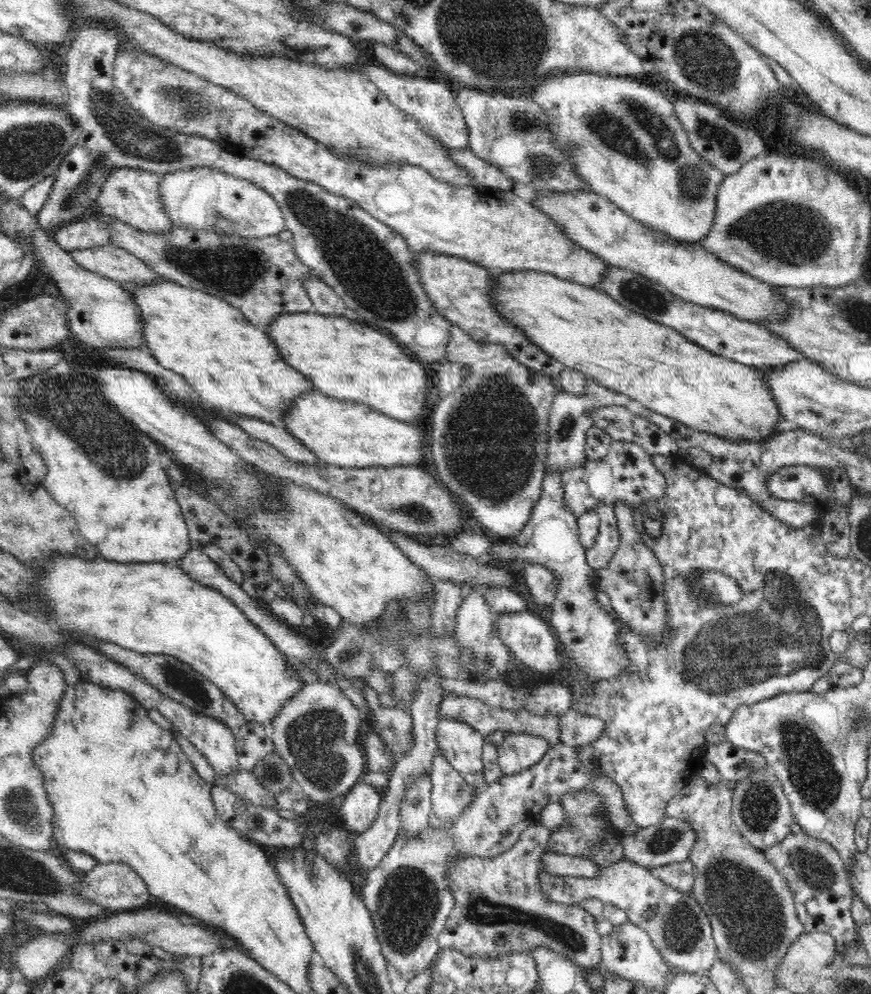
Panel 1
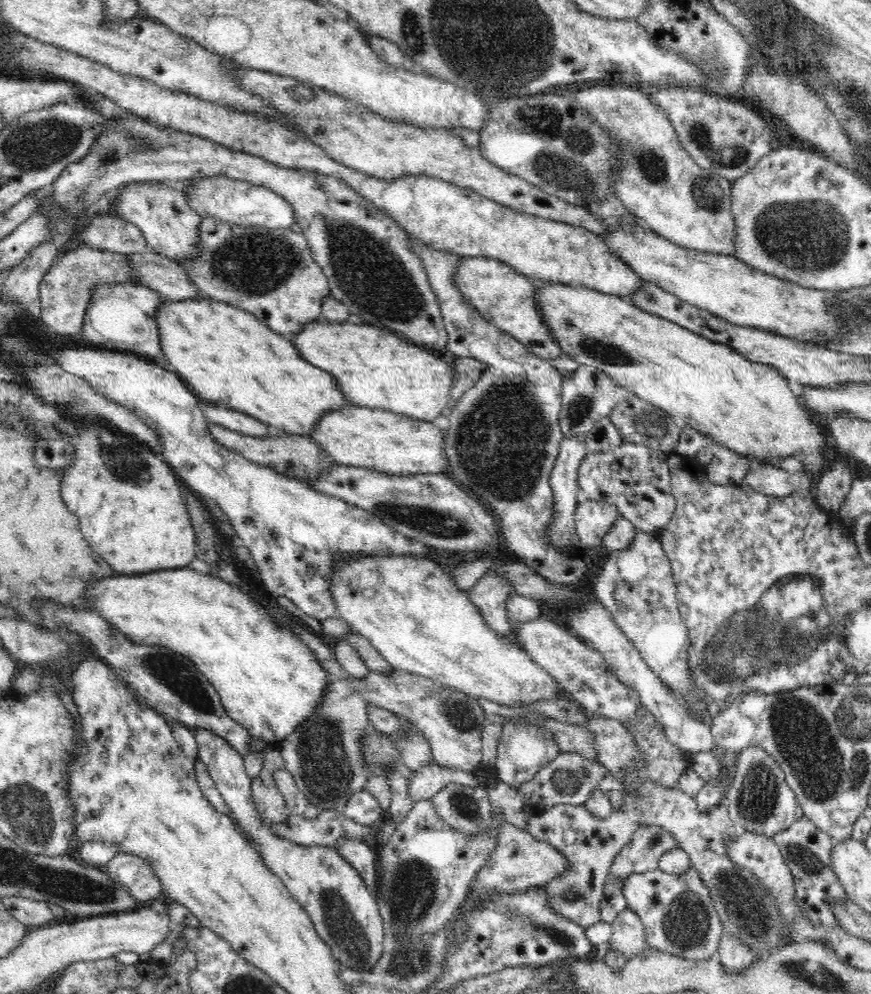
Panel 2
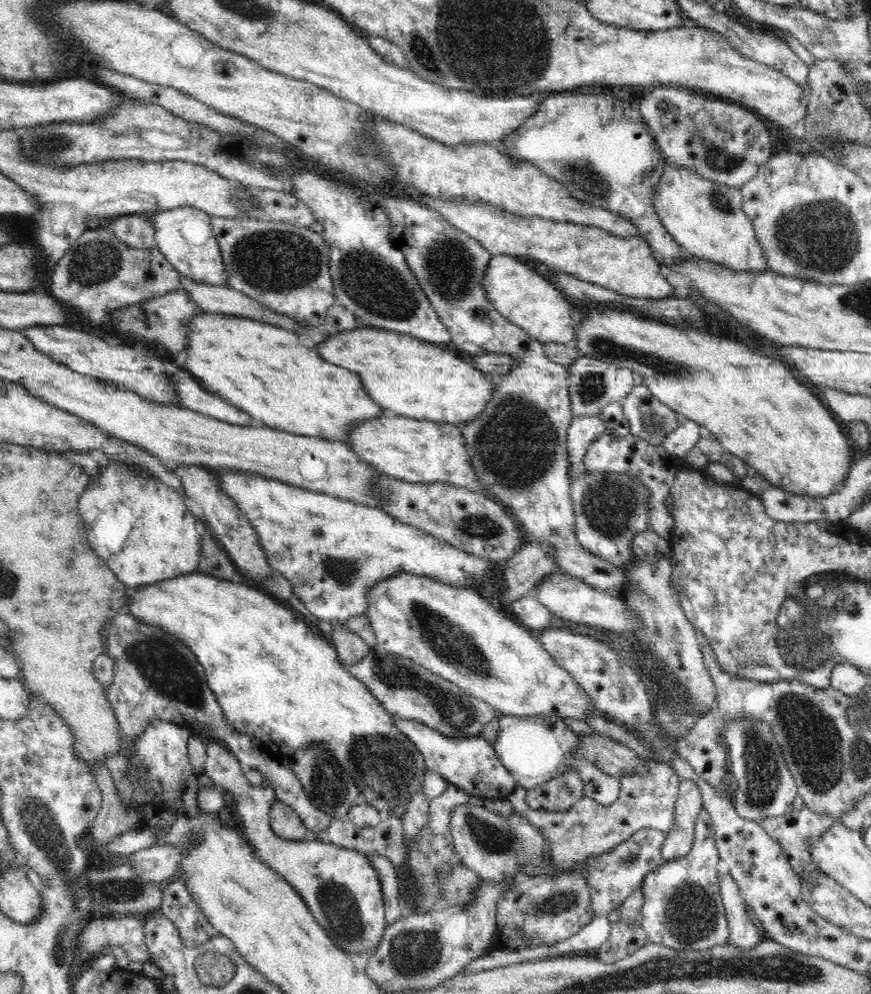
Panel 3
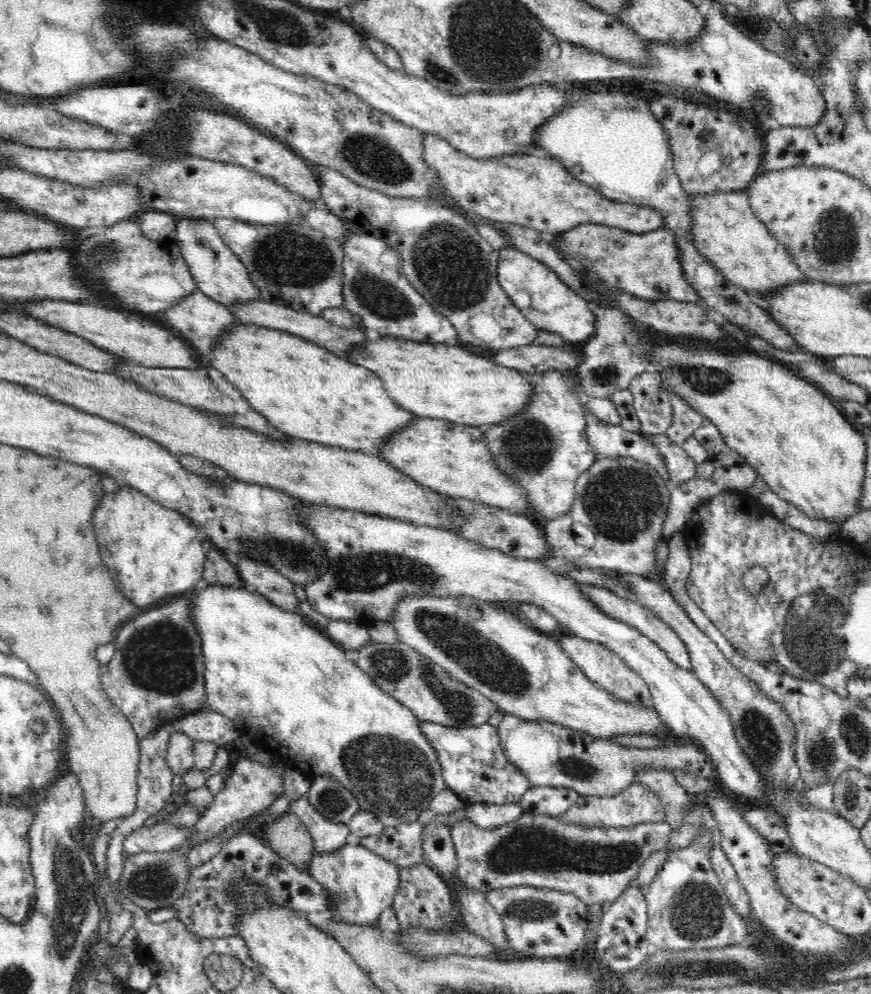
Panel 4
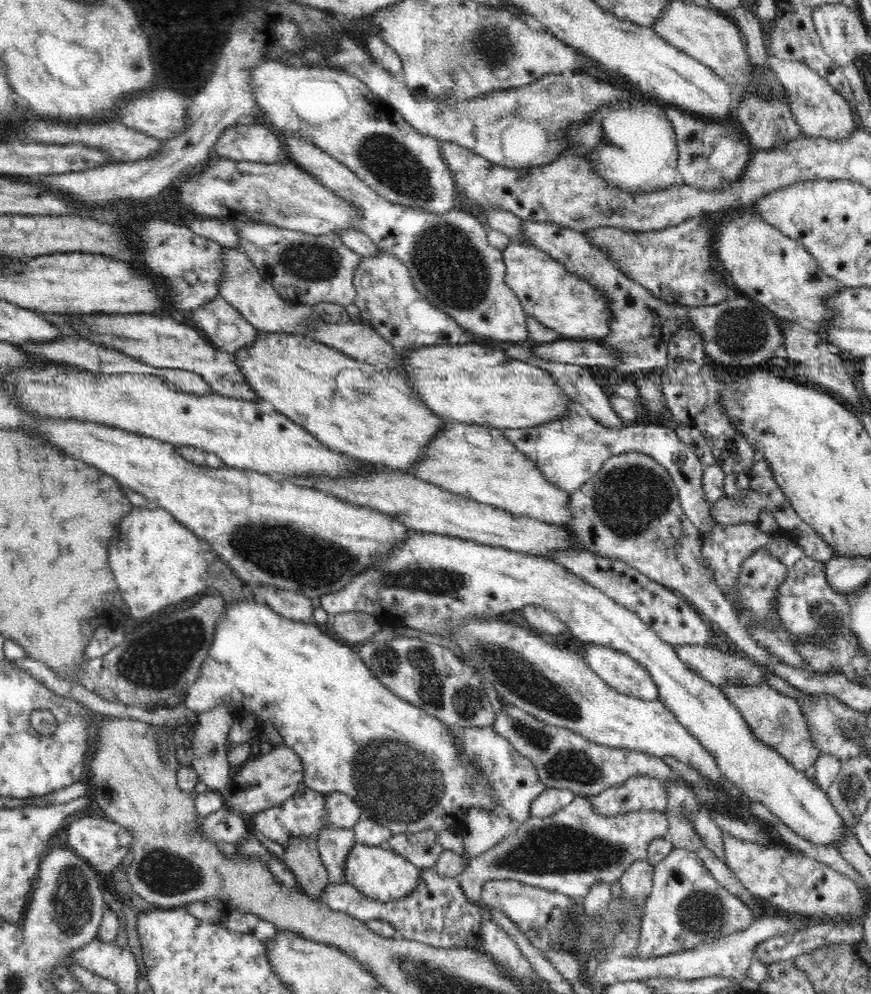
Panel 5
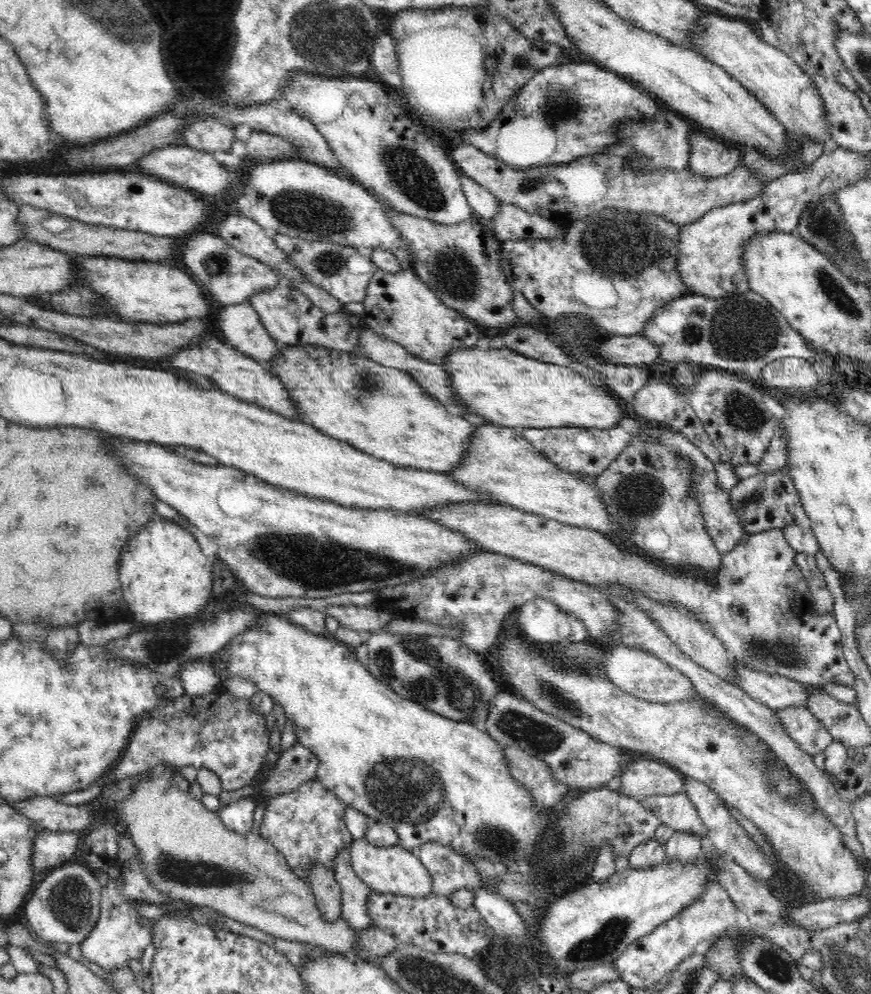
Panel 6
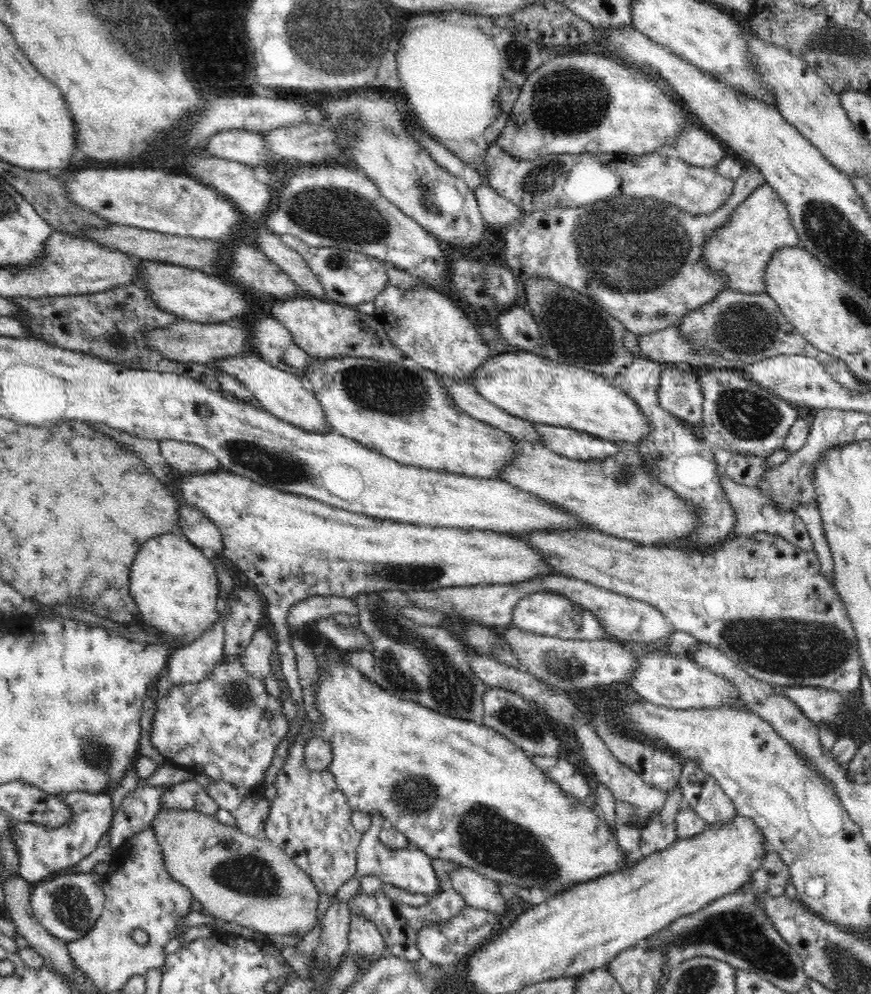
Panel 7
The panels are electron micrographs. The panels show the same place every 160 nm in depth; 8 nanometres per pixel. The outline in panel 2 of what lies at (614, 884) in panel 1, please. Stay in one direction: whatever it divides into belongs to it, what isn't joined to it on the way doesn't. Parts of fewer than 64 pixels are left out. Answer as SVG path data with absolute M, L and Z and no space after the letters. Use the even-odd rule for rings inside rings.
M690 866L684 874L668 874L660 868L642 874L632 873L620 883L620 893L626 899L627 908L635 912L643 922L647 944L650 947L686 960L708 960L717 953L724 929L710 898L711 894L693 866Z

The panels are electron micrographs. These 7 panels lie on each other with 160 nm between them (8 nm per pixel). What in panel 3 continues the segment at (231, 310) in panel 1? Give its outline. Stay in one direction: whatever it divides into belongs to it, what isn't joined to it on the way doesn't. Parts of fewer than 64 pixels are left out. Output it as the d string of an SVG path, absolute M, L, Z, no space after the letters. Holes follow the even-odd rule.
M204 313L196 314L190 319L190 322L187 324L187 337L188 344L185 346L186 358L183 362L184 370L191 373L204 389L211 391L212 393L218 393L221 398L226 398L226 401L229 401L234 406L247 412L254 419L262 420L262 422L270 428L302 436L320 437L321 439L330 439L331 441L347 443L349 432L354 423L388 414L388 412L380 408L379 404L376 404L376 402L369 398L368 393L365 391L365 388L361 383L360 377L355 372L352 372L347 368L342 368L341 366L336 366L330 362L326 362L317 353L315 348L312 349L302 345L298 341L296 333L284 330L279 326L236 315Z

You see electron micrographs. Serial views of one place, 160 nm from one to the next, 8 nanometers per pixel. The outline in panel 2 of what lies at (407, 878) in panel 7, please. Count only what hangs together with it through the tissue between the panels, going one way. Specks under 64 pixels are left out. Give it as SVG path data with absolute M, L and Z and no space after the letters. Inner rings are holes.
M196 729L194 736L197 742L198 758L208 767L208 772L212 775L217 790L231 808L233 819L238 828L257 848L266 866L287 886L296 902L299 902L308 913L316 933L331 948L333 957L339 960L342 966L355 970L355 972L374 970L374 966L378 964L384 948L382 946L384 926L379 913L380 906L375 897L370 894L358 871L342 858L337 847L304 846L276 836L265 825L263 818L253 805L253 780L249 778L248 773L245 771L243 756L226 739L210 730Z

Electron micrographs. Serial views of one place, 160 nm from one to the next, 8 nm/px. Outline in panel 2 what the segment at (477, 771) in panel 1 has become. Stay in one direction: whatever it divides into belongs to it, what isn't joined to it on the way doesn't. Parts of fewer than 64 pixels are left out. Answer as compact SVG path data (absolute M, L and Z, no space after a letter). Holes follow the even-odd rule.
M393 669L386 675L369 672L364 679L338 680L334 678L334 680L328 680L328 688L314 716L306 718L296 730L292 731L292 734L284 738L279 747L282 758L285 760L285 769L293 776L298 789L320 810L342 810L352 798L352 794L365 789L369 776L364 768L364 757L362 757L362 736L366 734L370 726L368 705L384 708L398 718L404 718L414 724L429 742L433 760L440 767L455 768L468 773L474 773L483 768L481 738L488 723L485 712L472 697L450 687L444 687L439 681L400 669Z

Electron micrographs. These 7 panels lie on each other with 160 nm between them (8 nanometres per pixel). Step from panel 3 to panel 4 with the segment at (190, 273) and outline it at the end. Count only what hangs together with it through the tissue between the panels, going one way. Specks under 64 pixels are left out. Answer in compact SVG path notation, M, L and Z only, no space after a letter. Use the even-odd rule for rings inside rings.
M179 216L176 221L176 234L172 235L171 241L180 243L183 259L197 289L208 298L226 307L244 304L248 300L262 300L251 275L246 272L242 261L222 241L211 220Z

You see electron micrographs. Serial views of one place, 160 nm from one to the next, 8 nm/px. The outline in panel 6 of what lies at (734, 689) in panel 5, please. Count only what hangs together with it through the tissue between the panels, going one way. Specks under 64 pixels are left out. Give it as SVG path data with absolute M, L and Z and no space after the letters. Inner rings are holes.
M788 706L776 710L776 721L782 724L788 736L810 755L824 752L834 742L826 727L803 706Z

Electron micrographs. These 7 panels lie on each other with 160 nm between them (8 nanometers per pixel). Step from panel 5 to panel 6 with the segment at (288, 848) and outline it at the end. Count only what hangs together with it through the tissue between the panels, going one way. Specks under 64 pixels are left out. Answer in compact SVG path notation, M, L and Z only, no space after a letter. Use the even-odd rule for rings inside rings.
M320 862L306 869L309 887L314 893L317 907L327 922L336 922L342 914L341 886L336 882L335 874Z

